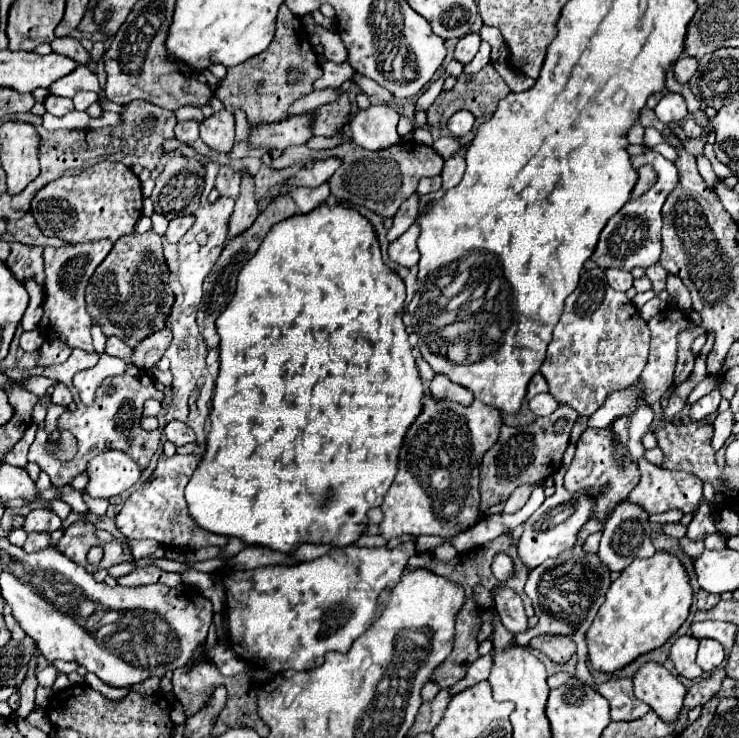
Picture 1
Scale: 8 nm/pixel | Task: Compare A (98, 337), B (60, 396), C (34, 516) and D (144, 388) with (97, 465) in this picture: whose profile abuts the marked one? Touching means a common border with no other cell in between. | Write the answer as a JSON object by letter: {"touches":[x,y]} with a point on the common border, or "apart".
{"A":"apart","B":"apart","C":"apart","D":{"touches":[114,450]}}

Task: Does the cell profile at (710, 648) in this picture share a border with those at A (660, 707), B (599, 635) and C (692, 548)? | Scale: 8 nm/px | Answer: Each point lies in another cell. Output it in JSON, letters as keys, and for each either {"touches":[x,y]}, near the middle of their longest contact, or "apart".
{"A":"apart","B":"apart","C":"apart"}

